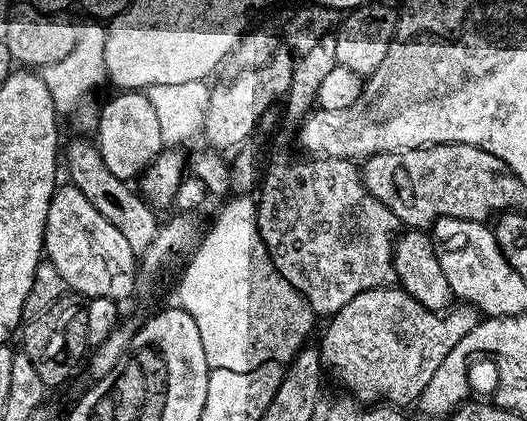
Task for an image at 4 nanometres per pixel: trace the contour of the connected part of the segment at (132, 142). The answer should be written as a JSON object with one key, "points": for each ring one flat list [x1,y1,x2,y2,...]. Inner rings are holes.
{"points":[[126,90,118,92,115,99,109,100,101,109,98,110,96,118,95,142,101,151,101,157,105,162,105,167,126,181,133,180,135,176,140,176,144,169,147,168,164,149,164,144,161,137,160,124,154,112,154,108,144,92,140,90]]}

